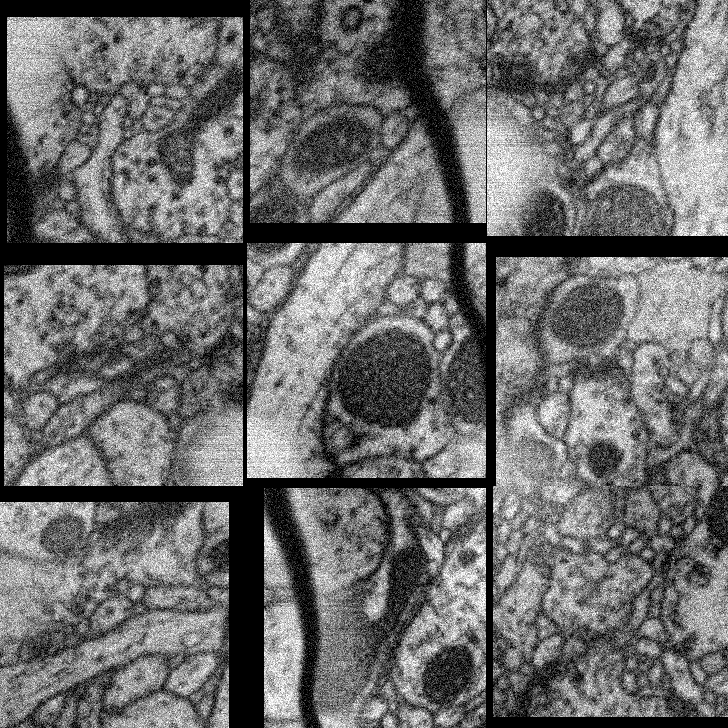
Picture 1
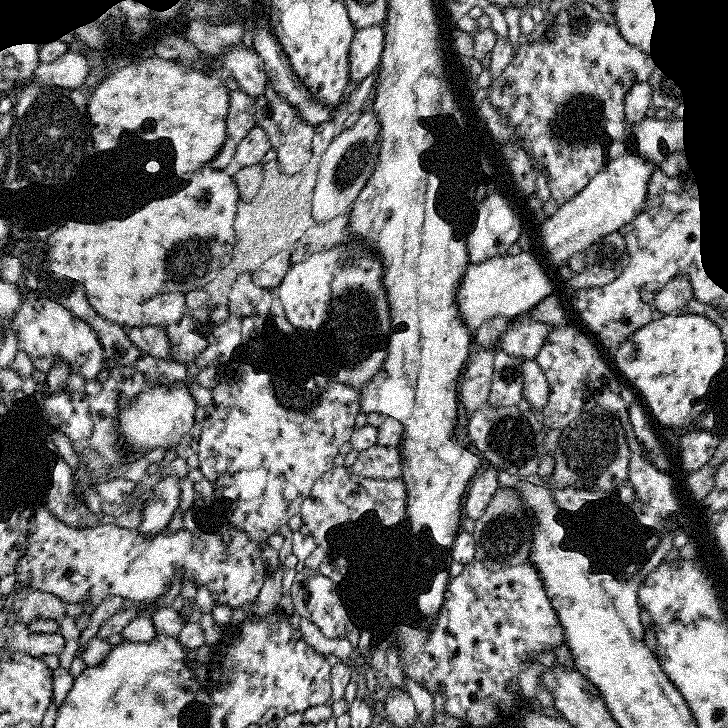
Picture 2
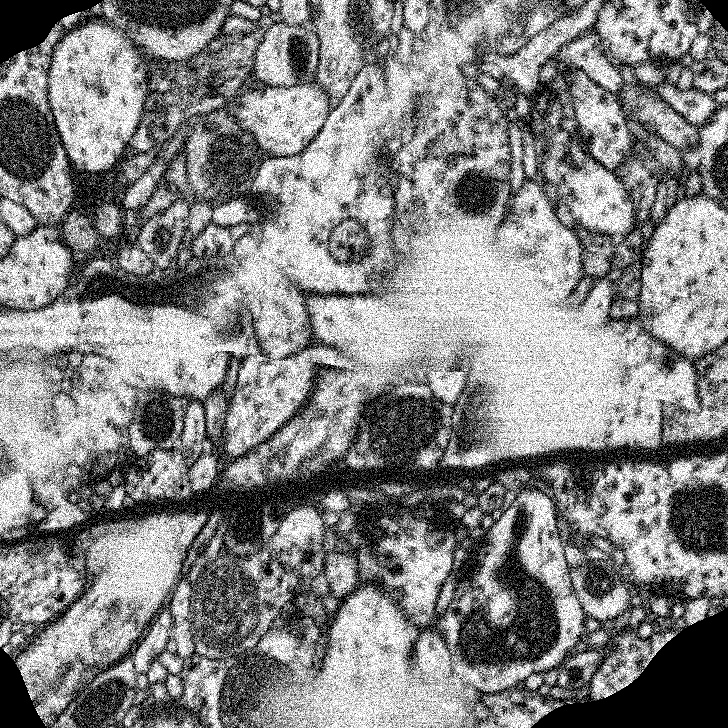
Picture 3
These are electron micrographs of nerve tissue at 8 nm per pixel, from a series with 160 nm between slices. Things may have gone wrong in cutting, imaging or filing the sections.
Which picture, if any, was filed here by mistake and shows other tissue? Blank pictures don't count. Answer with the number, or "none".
none

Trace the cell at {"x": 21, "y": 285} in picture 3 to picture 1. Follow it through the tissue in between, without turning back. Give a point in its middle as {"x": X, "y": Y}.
{"x": 135, "y": 440}

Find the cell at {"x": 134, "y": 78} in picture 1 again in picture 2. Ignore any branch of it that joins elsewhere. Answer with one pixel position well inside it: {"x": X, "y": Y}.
{"x": 92, "y": 563}

